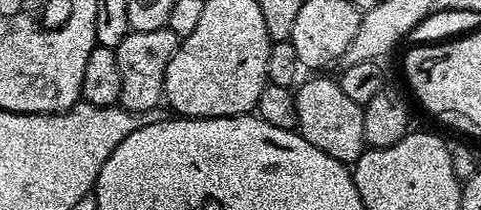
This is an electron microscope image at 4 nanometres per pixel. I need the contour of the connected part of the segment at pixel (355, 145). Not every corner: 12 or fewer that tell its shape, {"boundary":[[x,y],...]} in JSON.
{"boundary":[[338,80],[294,90],[297,131],[317,151],[354,163],[367,145],[363,106]]}

